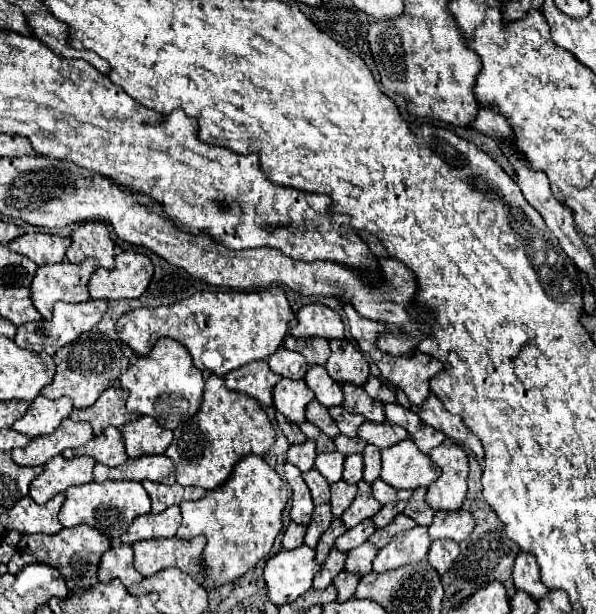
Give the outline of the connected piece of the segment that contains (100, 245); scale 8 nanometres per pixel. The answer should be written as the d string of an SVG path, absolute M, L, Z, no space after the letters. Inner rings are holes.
M87 221L73 229L71 245L67 249L67 259L71 263L81 263L85 259L93 259L99 267L113 269L115 243L109 235L109 229L101 221Z

